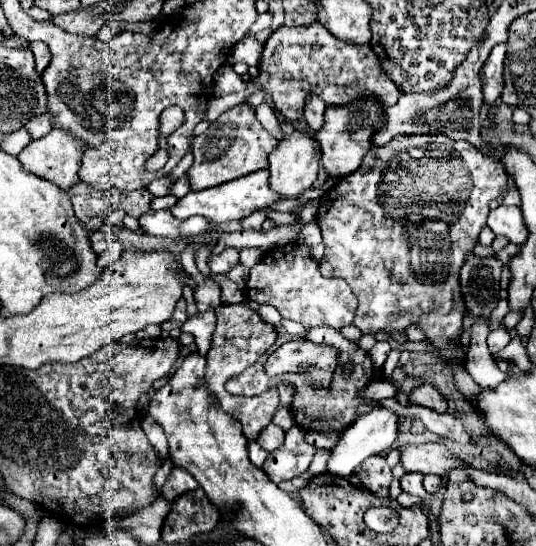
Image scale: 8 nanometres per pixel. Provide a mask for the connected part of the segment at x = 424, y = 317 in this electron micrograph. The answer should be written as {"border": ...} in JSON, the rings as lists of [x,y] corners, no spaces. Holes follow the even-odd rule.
{"border":[[[411,134],[411,136],[397,136],[393,138],[389,144],[385,146],[375,146],[367,152],[367,156],[363,158],[363,166],[359,170],[355,170],[353,174],[345,176],[339,180],[339,184],[333,188],[329,188],[323,196],[321,196],[321,206],[319,206],[319,214],[317,214],[317,224],[321,226],[321,232],[323,232],[323,244],[325,244],[325,254],[323,258],[319,260],[319,270],[325,278],[343,278],[347,280],[347,284],[351,286],[353,294],[357,296],[359,300],[359,306],[357,306],[357,312],[355,312],[355,320],[353,324],[361,330],[361,332],[369,332],[369,334],[375,334],[377,330],[387,330],[387,332],[393,332],[393,330],[405,330],[409,324],[419,324],[425,332],[425,336],[437,346],[441,348],[441,354],[449,356],[449,358],[455,358],[455,356],[461,356],[463,350],[457,350],[453,348],[451,344],[451,338],[459,336],[461,334],[461,322],[463,322],[463,314],[465,314],[465,306],[463,306],[463,296],[461,296],[461,290],[459,290],[459,270],[463,266],[463,260],[465,260],[465,254],[471,252],[475,248],[475,242],[479,238],[479,232],[481,228],[485,226],[487,222],[487,216],[491,212],[489,208],[489,202],[495,200],[497,196],[501,196],[505,192],[505,186],[507,186],[507,178],[509,174],[503,170],[501,162],[491,162],[491,158],[487,158],[485,154],[481,154],[479,150],[475,150],[475,146],[471,146],[469,142],[457,142],[457,140],[451,140],[443,134]],[[431,148],[441,148],[441,162],[437,160],[437,150],[431,150]],[[397,180],[397,190],[393,188],[393,192],[387,192],[383,190],[385,186],[391,186],[389,182],[395,182]]]}

